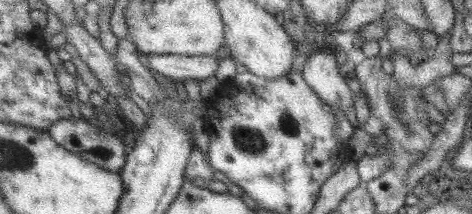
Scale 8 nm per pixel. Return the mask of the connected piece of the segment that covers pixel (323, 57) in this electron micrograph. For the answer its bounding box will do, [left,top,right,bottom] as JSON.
[302,48,355,113]

